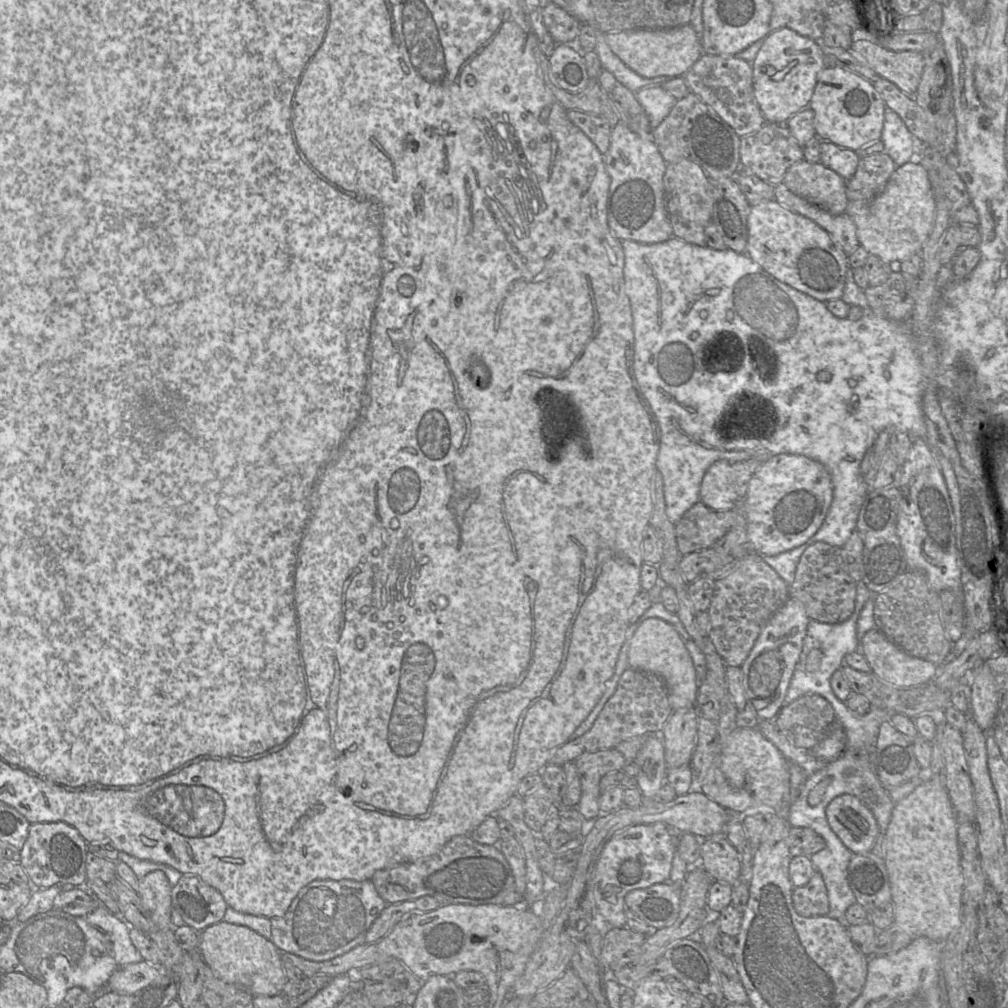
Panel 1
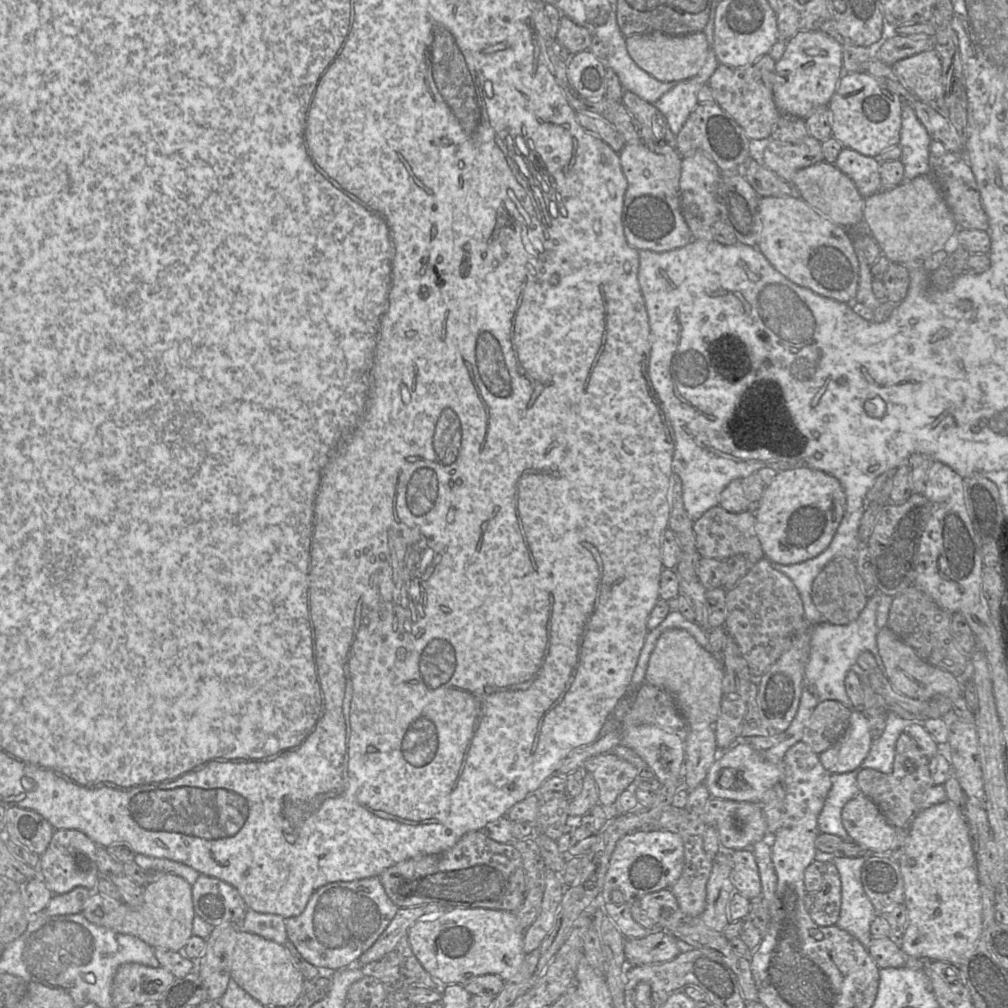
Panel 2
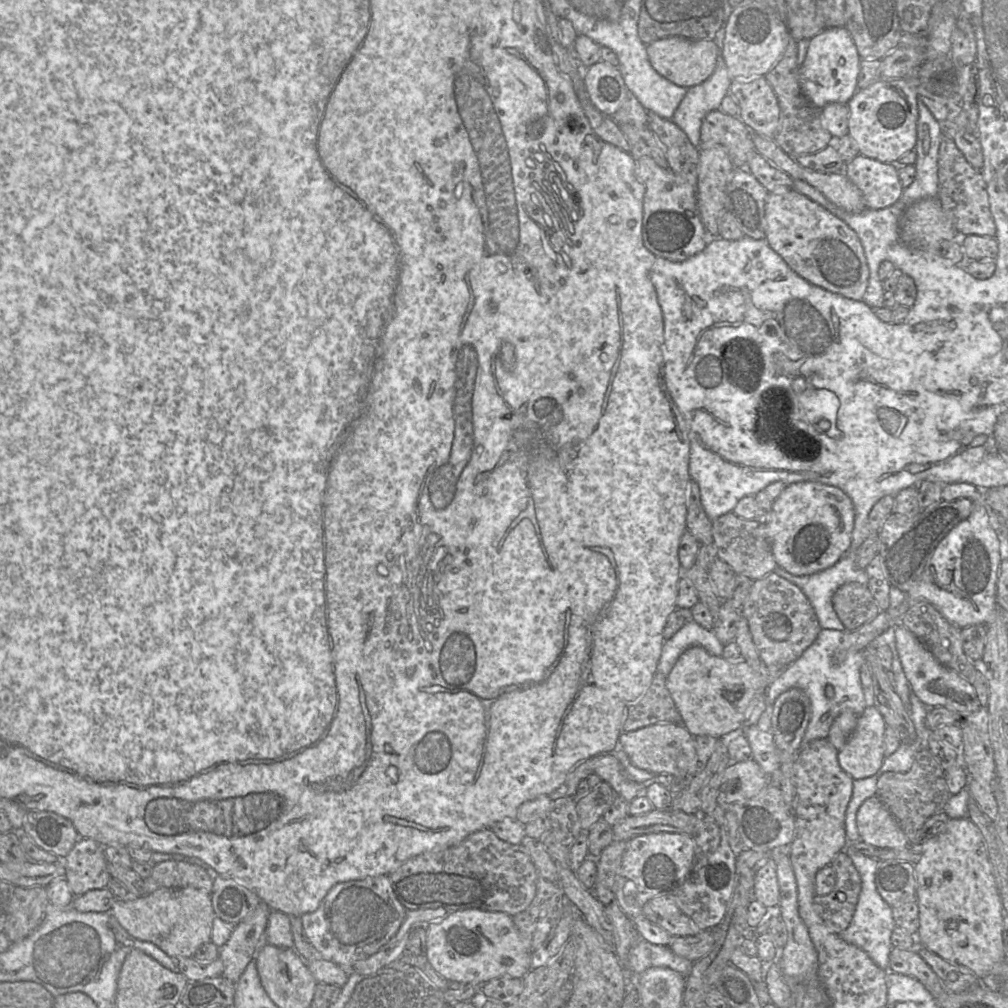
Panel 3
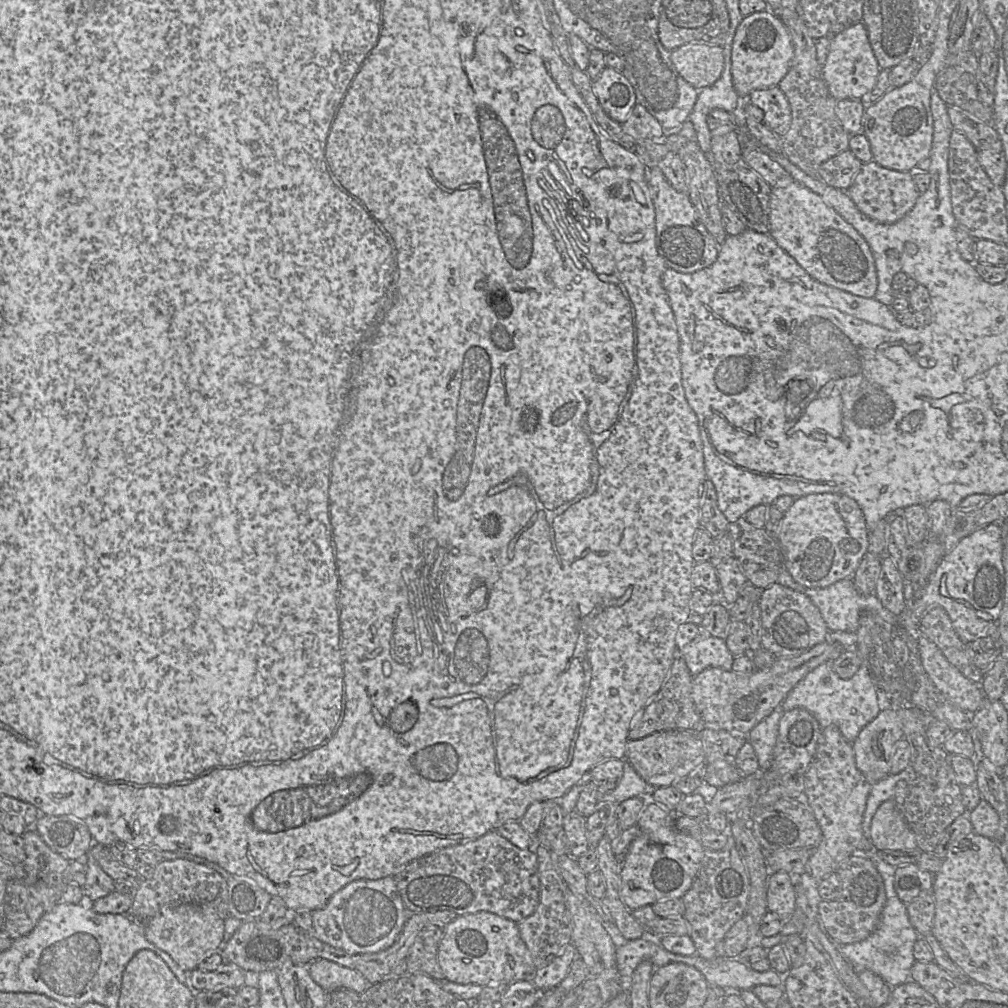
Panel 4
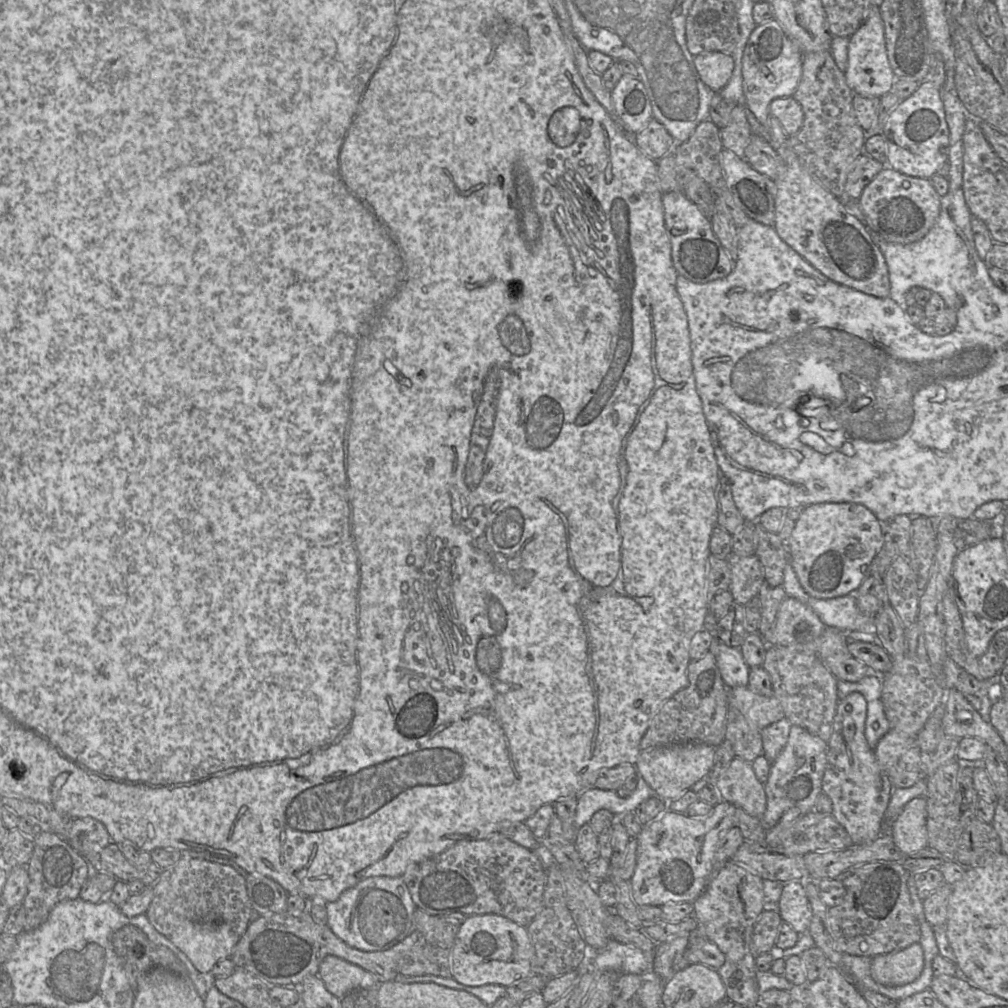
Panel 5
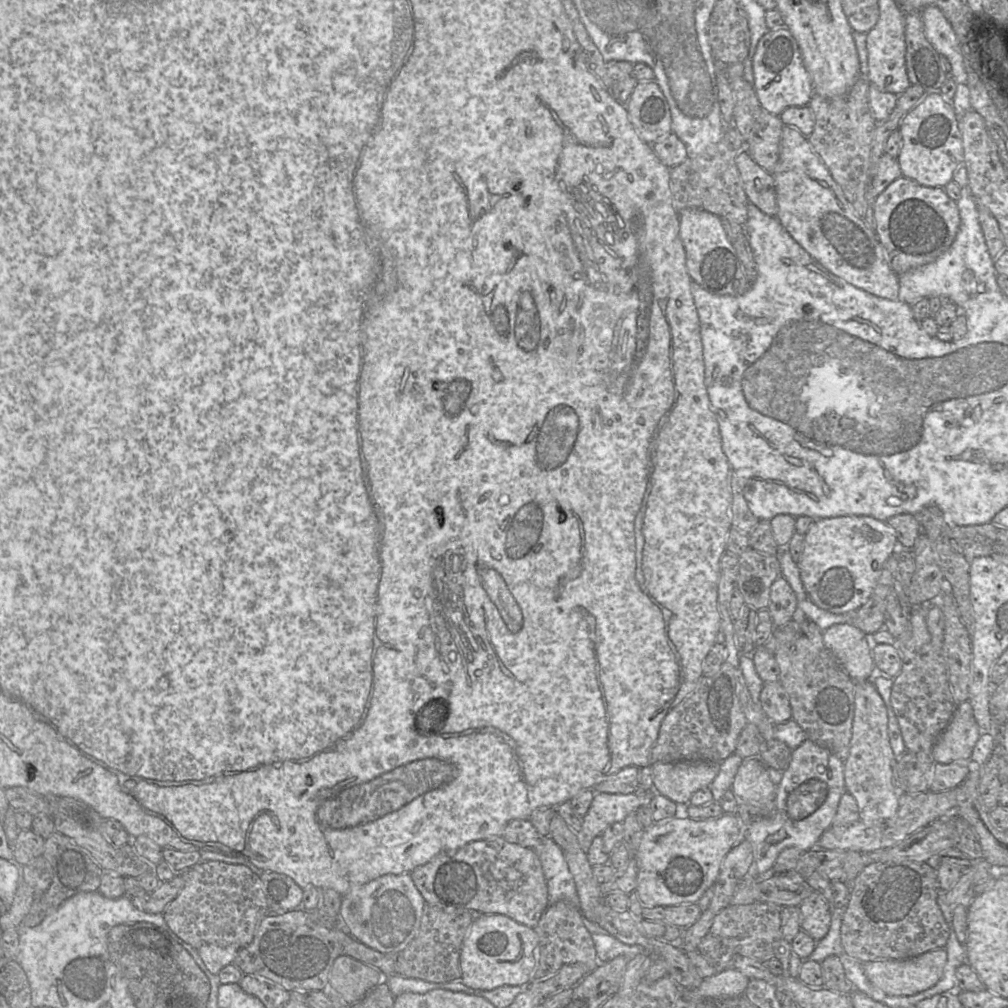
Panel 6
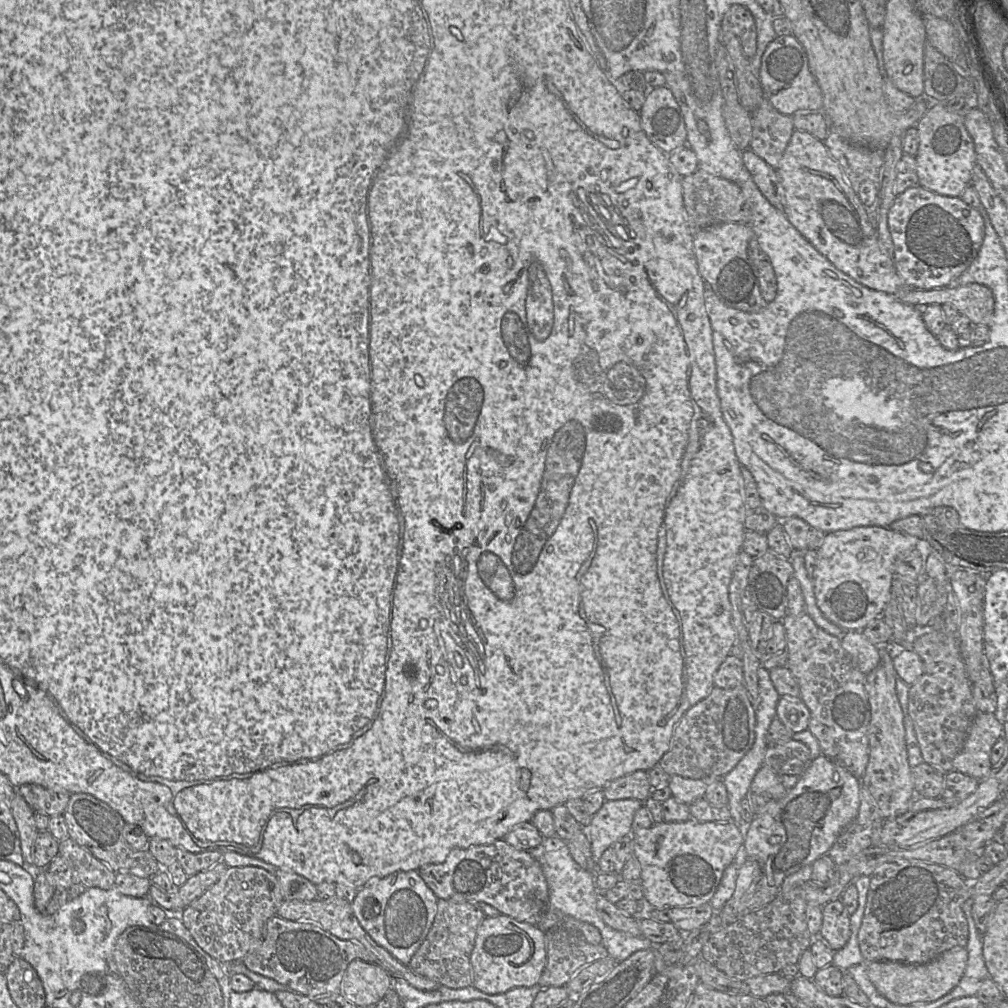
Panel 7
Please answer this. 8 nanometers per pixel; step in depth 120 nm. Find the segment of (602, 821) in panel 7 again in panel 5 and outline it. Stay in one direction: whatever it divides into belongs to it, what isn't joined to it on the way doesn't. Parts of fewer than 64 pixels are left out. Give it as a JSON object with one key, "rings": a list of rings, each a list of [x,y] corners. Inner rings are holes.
{"rings":[[[641,775],[636,776],[637,786],[632,794],[626,798],[618,796],[615,791],[598,788],[587,788],[577,796],[577,807],[574,818],[576,828],[588,824],[593,815],[602,809],[608,810],[616,816],[622,816],[635,809],[644,801],[655,796]]]}

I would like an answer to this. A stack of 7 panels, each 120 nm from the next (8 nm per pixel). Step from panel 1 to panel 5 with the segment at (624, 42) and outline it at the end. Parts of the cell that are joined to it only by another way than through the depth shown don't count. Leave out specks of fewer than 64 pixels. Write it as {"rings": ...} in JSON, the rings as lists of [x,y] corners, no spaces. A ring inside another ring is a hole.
{"rings":[[[705,52],[693,60],[701,80],[713,92],[719,92],[730,80],[734,68],[731,55]]]}

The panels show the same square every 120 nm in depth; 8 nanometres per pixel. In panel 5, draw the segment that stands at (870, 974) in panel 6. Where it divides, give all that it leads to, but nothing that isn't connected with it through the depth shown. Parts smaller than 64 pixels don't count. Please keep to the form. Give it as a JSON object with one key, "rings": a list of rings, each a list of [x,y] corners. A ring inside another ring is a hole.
{"rings":[[[915,943],[905,949],[872,958],[871,975],[883,985],[902,986],[915,981],[923,968],[923,949],[919,943]]]}

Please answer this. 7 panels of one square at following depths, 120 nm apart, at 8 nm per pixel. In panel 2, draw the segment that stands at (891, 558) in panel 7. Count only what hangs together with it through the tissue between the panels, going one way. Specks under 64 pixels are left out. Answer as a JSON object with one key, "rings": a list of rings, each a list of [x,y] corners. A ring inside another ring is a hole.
{"rings":[[[809,467],[780,471],[764,488],[755,516],[755,531],[764,558],[791,565],[815,558],[832,541],[843,518],[845,493],[833,476]]]}

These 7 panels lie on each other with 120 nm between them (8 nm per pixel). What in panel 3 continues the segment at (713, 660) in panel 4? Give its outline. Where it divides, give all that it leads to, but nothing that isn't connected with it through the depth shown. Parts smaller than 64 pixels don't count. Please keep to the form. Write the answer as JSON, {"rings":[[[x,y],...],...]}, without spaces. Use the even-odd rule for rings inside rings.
{"rings":[[[689,620],[676,634],[665,640],[655,674],[668,675],[680,655],[694,646],[700,646],[715,656],[722,656],[724,649],[711,629]]]}

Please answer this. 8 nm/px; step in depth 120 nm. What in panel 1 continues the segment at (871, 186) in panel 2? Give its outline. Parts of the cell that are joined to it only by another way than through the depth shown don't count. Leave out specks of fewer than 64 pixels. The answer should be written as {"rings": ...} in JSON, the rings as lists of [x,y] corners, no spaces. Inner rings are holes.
{"rings":[[[828,141],[820,142],[819,151],[820,163],[845,180],[854,175],[861,158],[855,151],[840,148]]]}

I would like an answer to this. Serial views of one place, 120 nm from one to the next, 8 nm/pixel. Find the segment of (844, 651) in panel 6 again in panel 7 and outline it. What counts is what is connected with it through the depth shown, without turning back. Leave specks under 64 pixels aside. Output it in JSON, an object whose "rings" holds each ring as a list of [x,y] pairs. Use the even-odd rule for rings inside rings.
{"rings":[[[844,631],[840,640],[855,667],[864,675],[868,675],[880,664],[879,647],[871,644],[861,631]]]}

